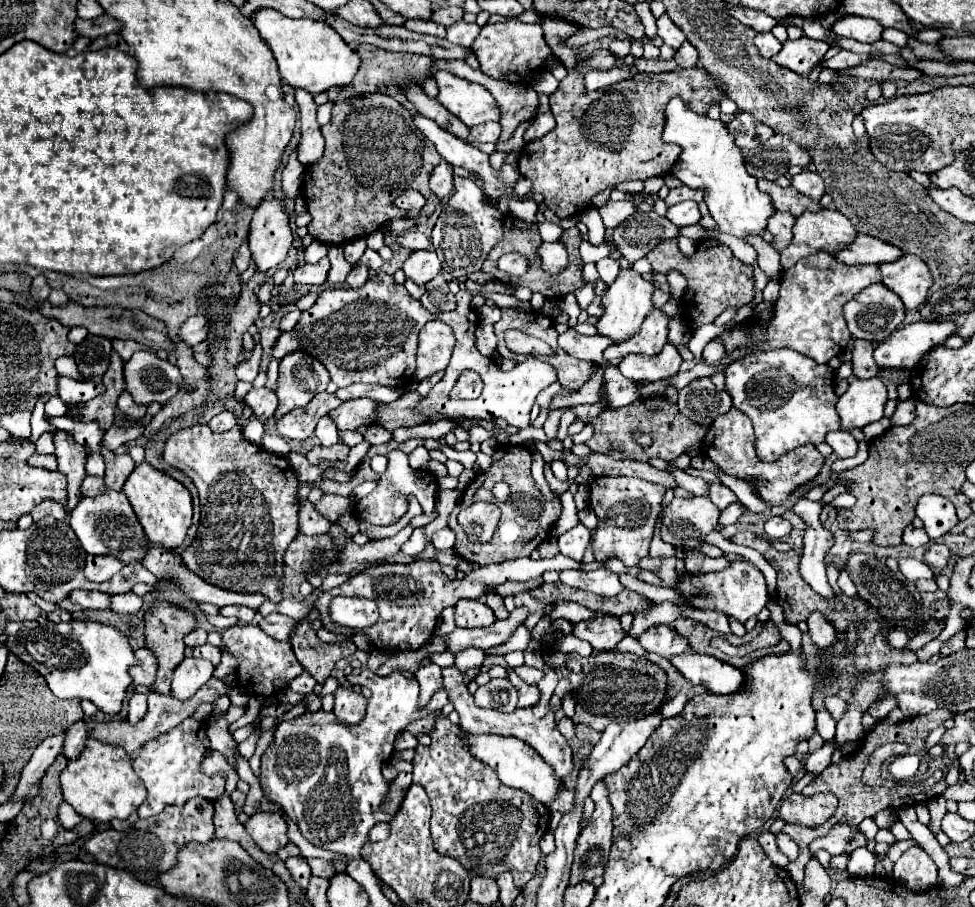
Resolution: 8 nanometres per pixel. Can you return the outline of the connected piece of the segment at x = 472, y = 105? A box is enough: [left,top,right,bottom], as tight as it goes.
[432,70,500,128]

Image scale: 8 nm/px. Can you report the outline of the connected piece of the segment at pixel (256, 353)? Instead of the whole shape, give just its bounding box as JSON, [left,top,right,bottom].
[236,344,262,382]

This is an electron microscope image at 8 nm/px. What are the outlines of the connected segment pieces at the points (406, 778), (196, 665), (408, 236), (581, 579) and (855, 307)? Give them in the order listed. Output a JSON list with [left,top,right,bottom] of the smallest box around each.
[[382,772,412,814],[172,658,214,700],[396,230,430,250],[560,568,624,596],[844,284,904,342]]

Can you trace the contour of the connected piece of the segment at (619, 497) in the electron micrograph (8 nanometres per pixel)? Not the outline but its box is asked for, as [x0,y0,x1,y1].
[590,476,666,566]

